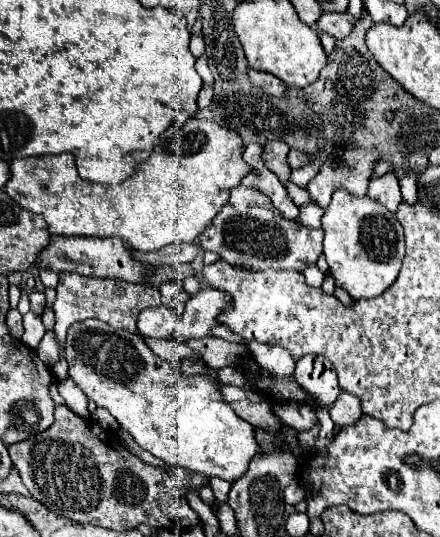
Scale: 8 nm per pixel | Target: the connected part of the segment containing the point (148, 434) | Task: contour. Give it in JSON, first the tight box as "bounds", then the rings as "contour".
{"bounds":[64,320,258,482],"contour":[[[84,320],[68,328],[64,356],[70,366],[68,376],[82,392],[118,420],[120,432],[130,434],[166,464],[234,482],[258,452],[254,426],[222,402],[218,380],[186,376],[156,356],[138,334],[112,328],[100,320]]]}

